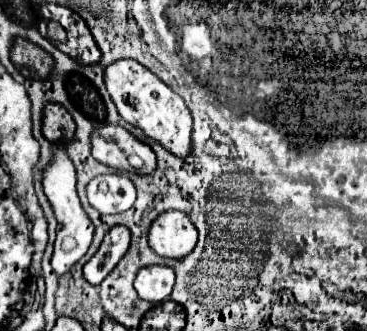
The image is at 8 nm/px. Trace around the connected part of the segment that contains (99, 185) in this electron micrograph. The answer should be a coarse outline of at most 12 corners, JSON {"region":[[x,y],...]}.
{"region":[[103,174],[87,184],[99,214],[119,214],[135,202],[125,174]]}

